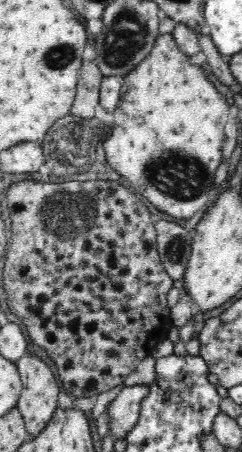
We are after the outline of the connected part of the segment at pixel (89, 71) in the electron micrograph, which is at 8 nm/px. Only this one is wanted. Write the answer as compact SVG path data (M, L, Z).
M94 61L82 64L80 78L78 78L78 94L76 94L76 100L72 106L74 116L86 119L94 117L94 112L99 104L102 75Z

